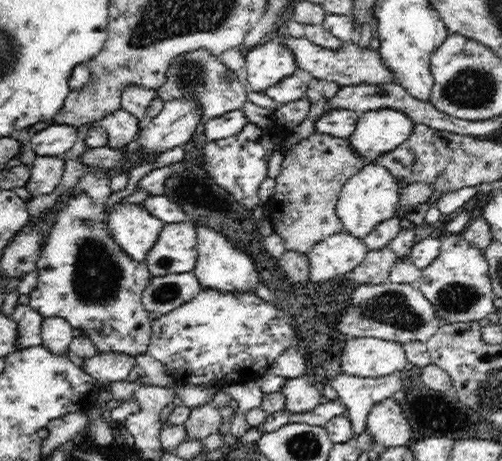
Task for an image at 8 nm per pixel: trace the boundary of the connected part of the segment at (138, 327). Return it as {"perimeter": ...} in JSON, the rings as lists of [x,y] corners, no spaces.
{"perimeter":[[[87,166],[74,190],[73,196],[56,214],[38,256],[38,284],[29,293],[29,306],[43,315],[43,318],[65,318],[75,329],[83,331],[83,337],[91,339],[101,353],[125,353],[131,356],[147,353],[152,336],[152,320],[142,303],[142,292],[149,286],[153,276],[145,263],[133,260],[121,250],[108,231],[108,212],[105,208],[112,191],[107,171]]]}

